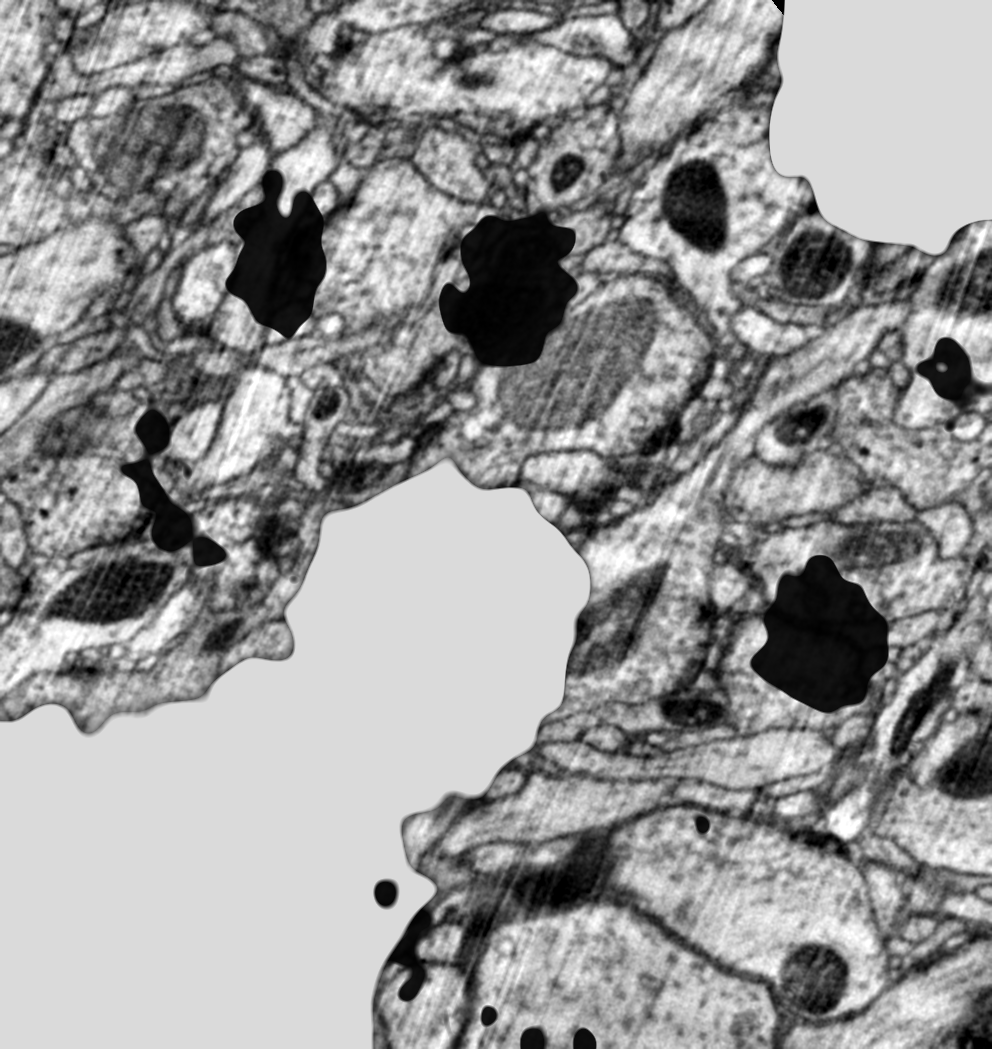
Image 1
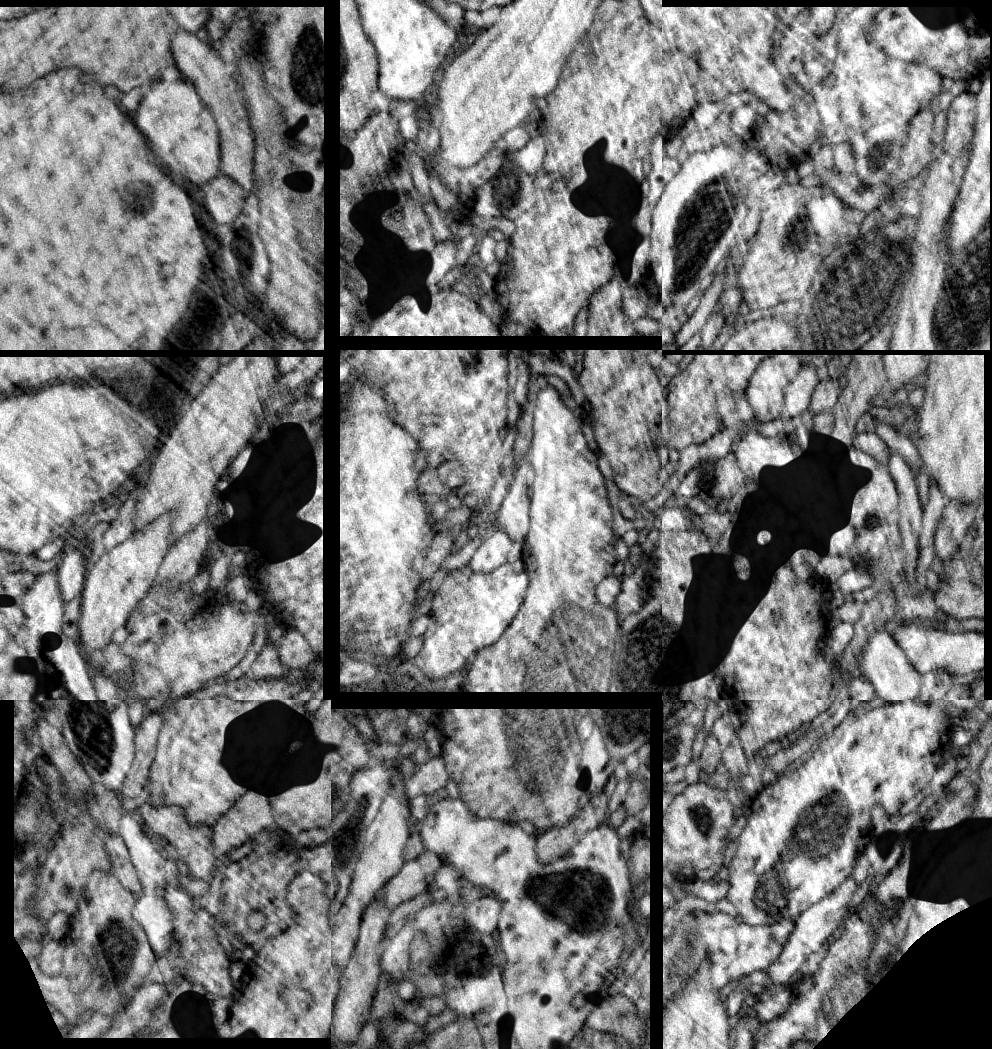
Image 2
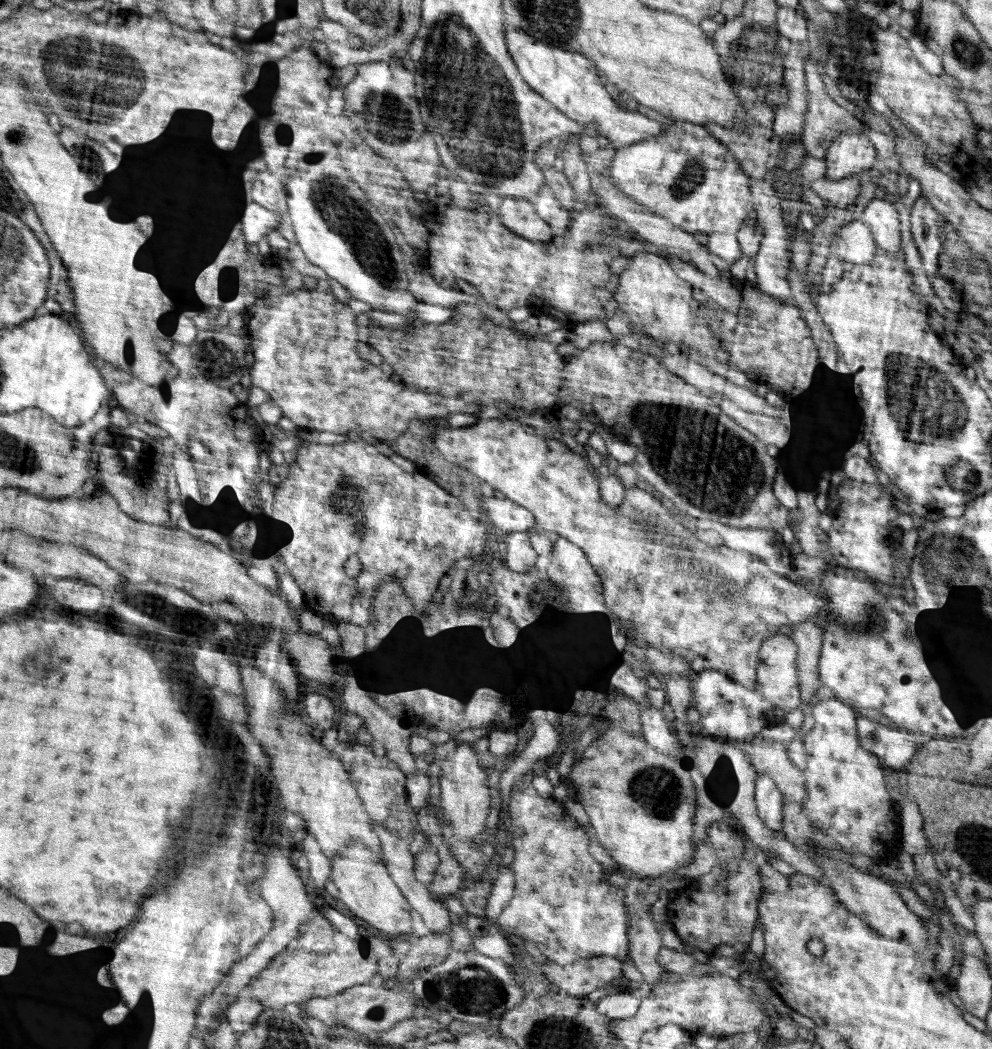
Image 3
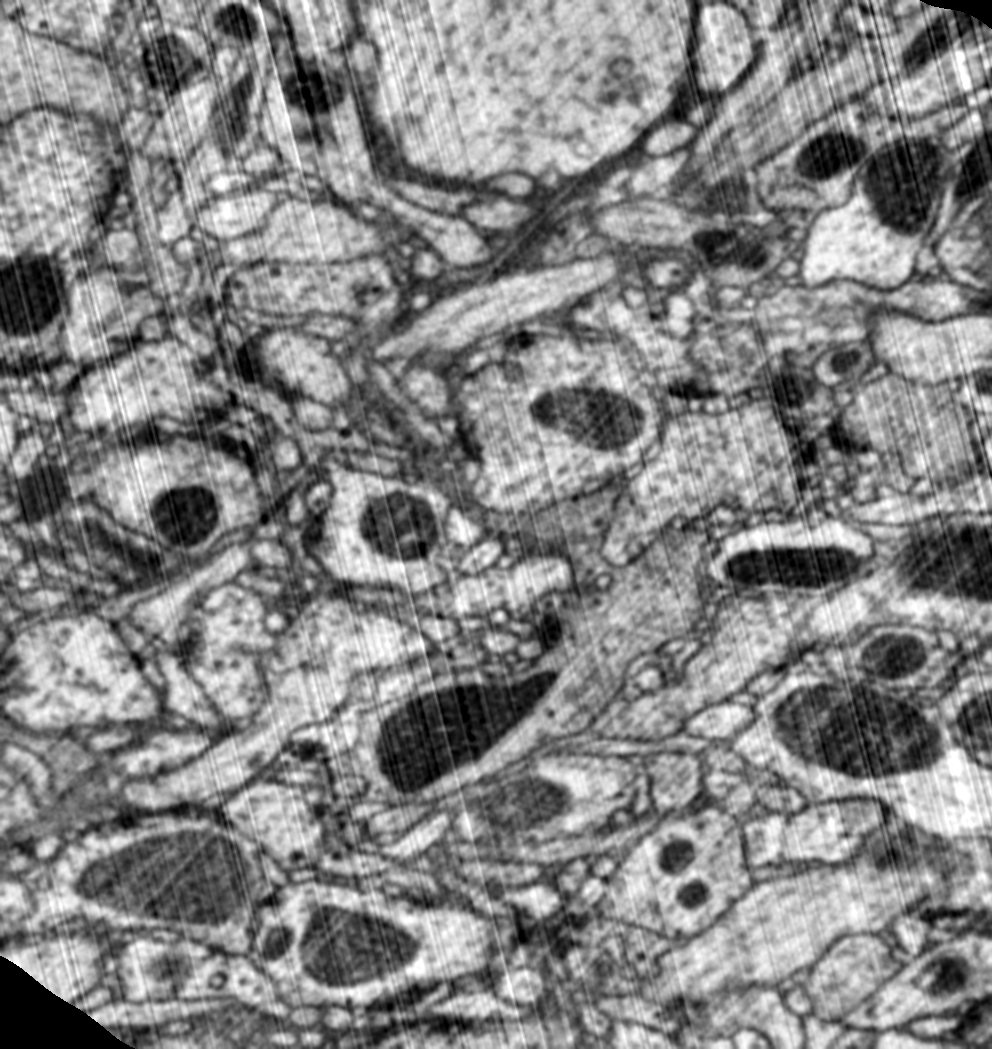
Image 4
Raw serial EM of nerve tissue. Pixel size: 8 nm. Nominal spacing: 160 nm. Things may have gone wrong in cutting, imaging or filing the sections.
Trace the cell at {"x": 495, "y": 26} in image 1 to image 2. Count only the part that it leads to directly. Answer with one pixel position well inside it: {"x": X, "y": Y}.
{"x": 813, "y": 927}

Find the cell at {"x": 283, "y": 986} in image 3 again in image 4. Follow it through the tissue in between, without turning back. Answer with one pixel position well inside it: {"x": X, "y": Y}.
{"x": 175, "y": 219}

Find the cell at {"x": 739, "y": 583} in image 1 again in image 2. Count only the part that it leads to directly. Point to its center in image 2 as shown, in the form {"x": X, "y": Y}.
{"x": 293, "y": 651}

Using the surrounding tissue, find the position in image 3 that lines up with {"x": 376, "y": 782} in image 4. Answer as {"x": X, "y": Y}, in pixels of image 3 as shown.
{"x": 777, "y": 484}

